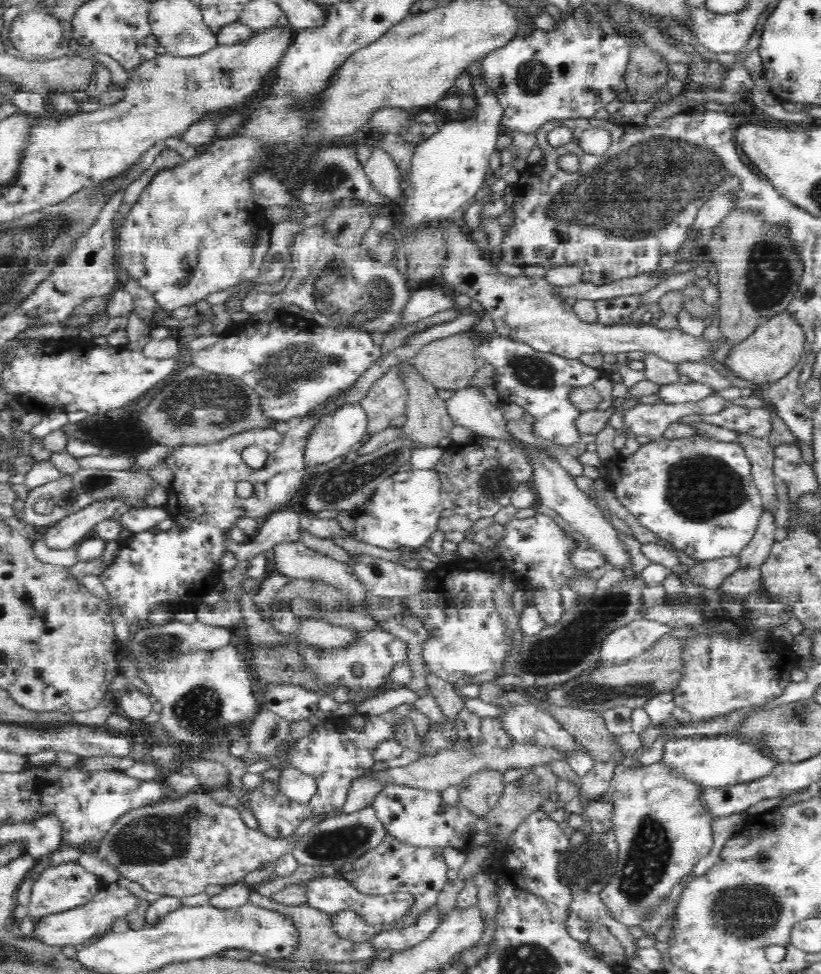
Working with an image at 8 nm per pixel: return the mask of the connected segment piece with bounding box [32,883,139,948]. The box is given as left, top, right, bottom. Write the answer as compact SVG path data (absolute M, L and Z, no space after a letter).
M116 883L108 884L104 891L101 891L95 897L95 900L89 902L86 907L73 909L65 912L58 912L48 916L42 916L35 923L32 939L44 946L54 948L68 948L72 946L80 948L89 944L94 938L98 938L110 932L113 922L120 917L126 917L129 911L137 907L138 900L125 888L121 888Z

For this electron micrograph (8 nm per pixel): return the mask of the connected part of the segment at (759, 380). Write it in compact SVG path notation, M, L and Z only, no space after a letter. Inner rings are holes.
M788 314L778 315L751 332L744 340L734 343L726 354L723 365L738 378L750 380L766 388L770 384L776 384L779 380L785 379L790 372L794 371L794 368L800 364L804 345L804 331L792 322Z

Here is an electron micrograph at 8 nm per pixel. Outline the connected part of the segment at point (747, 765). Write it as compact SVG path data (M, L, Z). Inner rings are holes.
M730 736L676 738L664 744L662 761L674 765L682 775L710 788L724 788L754 782L766 776L775 766L771 760Z

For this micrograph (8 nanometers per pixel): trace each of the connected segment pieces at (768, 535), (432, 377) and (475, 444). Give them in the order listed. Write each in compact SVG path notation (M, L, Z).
M764 508L760 515L752 541L740 554L743 566L760 565L767 560L770 550L775 546L774 532L776 532L776 510Z
M456 334L442 340L426 344L412 363L424 378L440 390L458 390L468 387L474 375L480 370L481 363L476 356L476 342L466 334Z
M470 435L464 444L452 443L444 450L445 454L442 456L442 459L433 467L441 479L441 506L446 508L446 510L453 510L456 514L466 516L472 522L476 522L480 518L492 518L502 508L510 506L514 492L520 486L526 485L526 482L530 482L530 477L532 477L532 469L526 463L526 451L522 451L522 449L518 449L514 445Z

